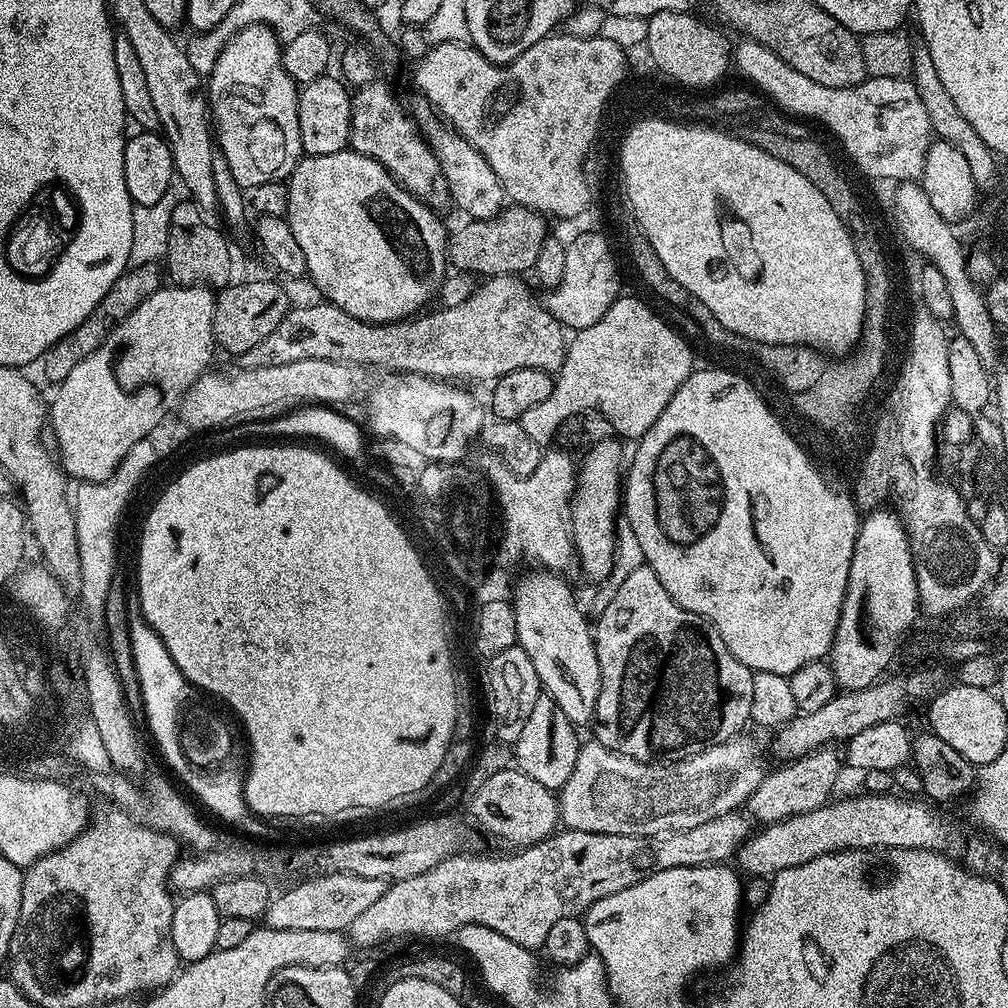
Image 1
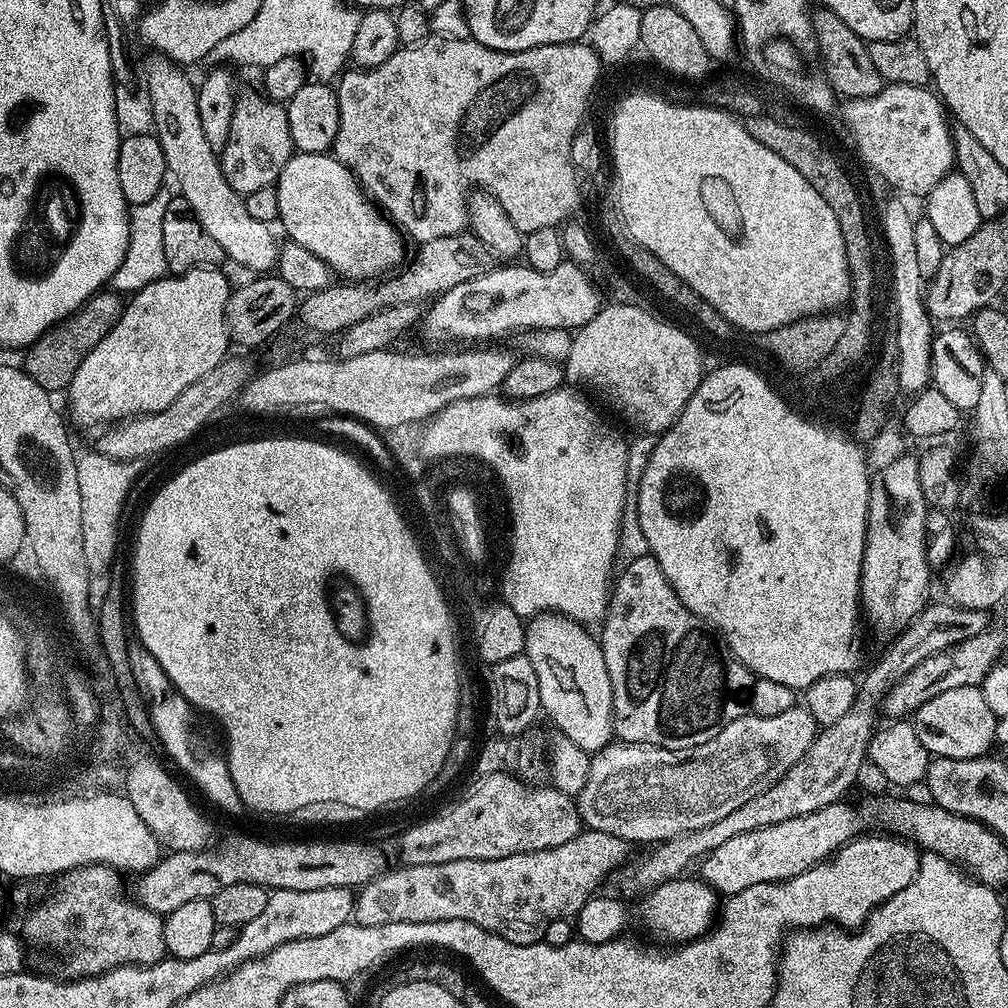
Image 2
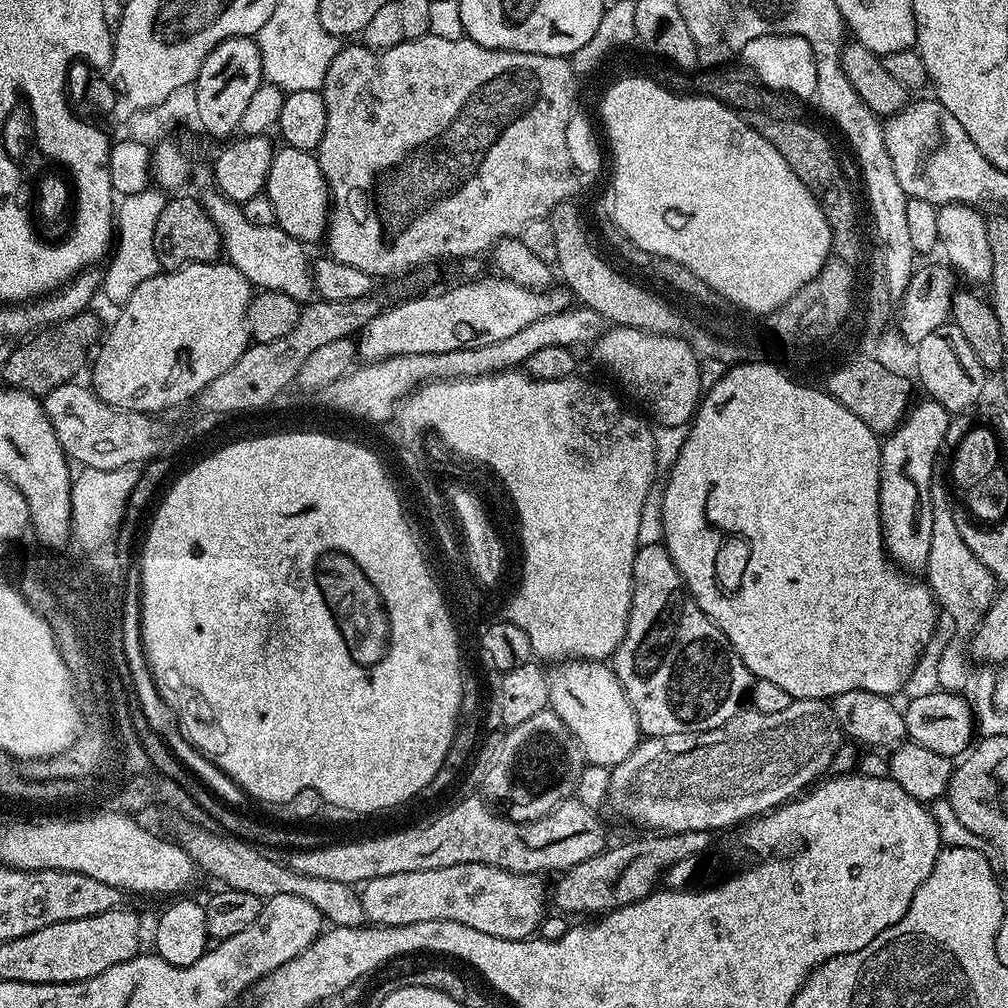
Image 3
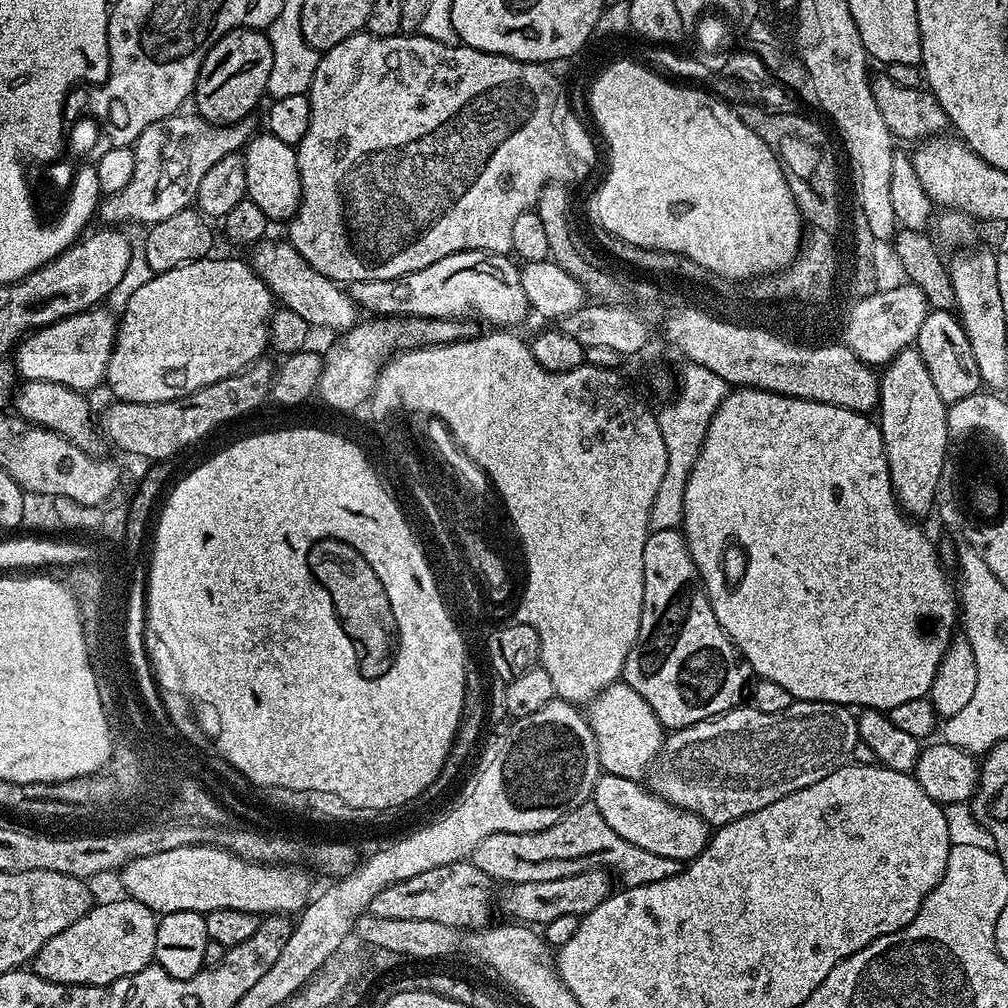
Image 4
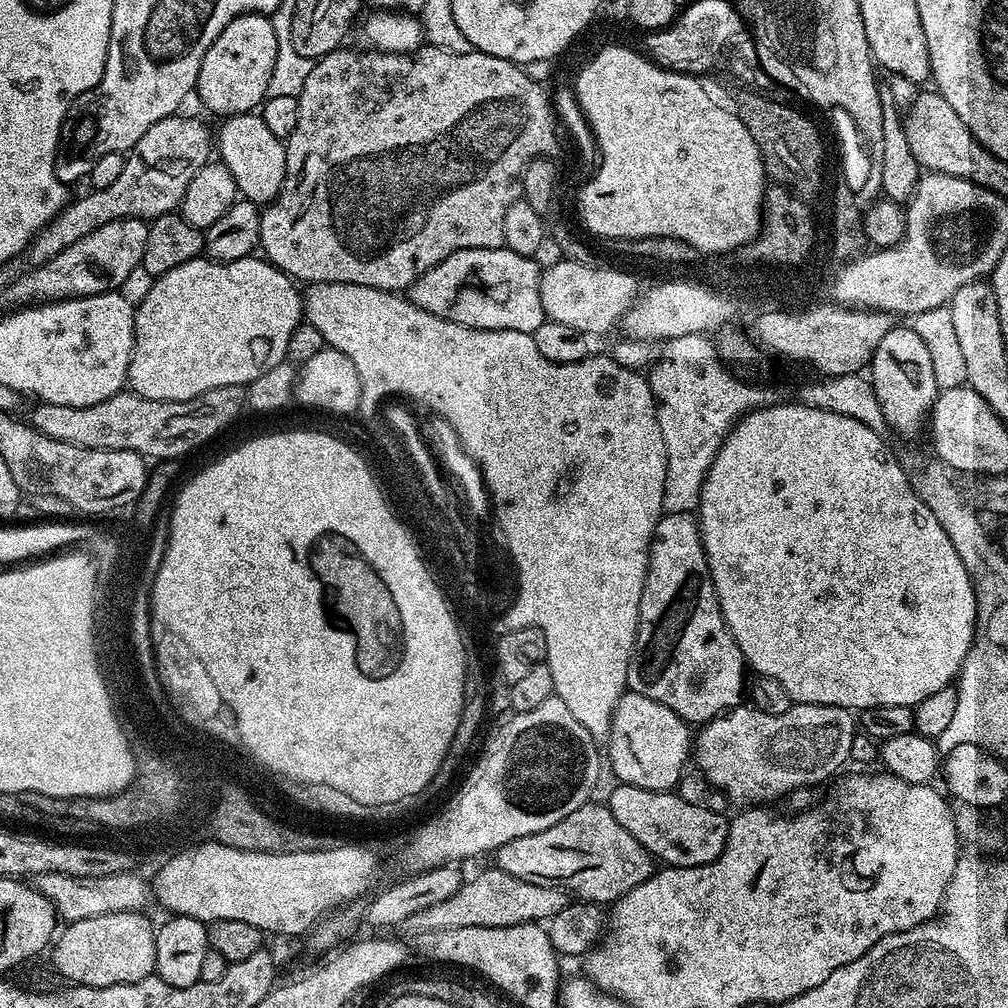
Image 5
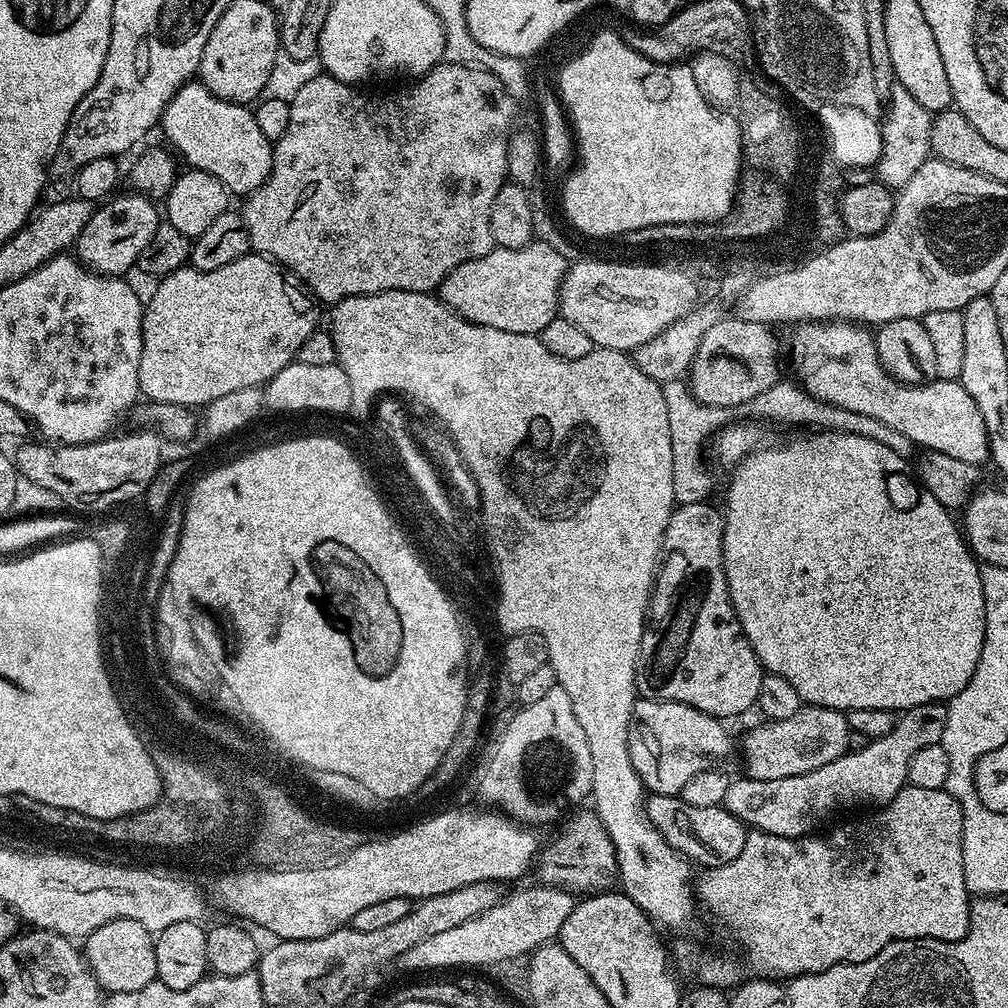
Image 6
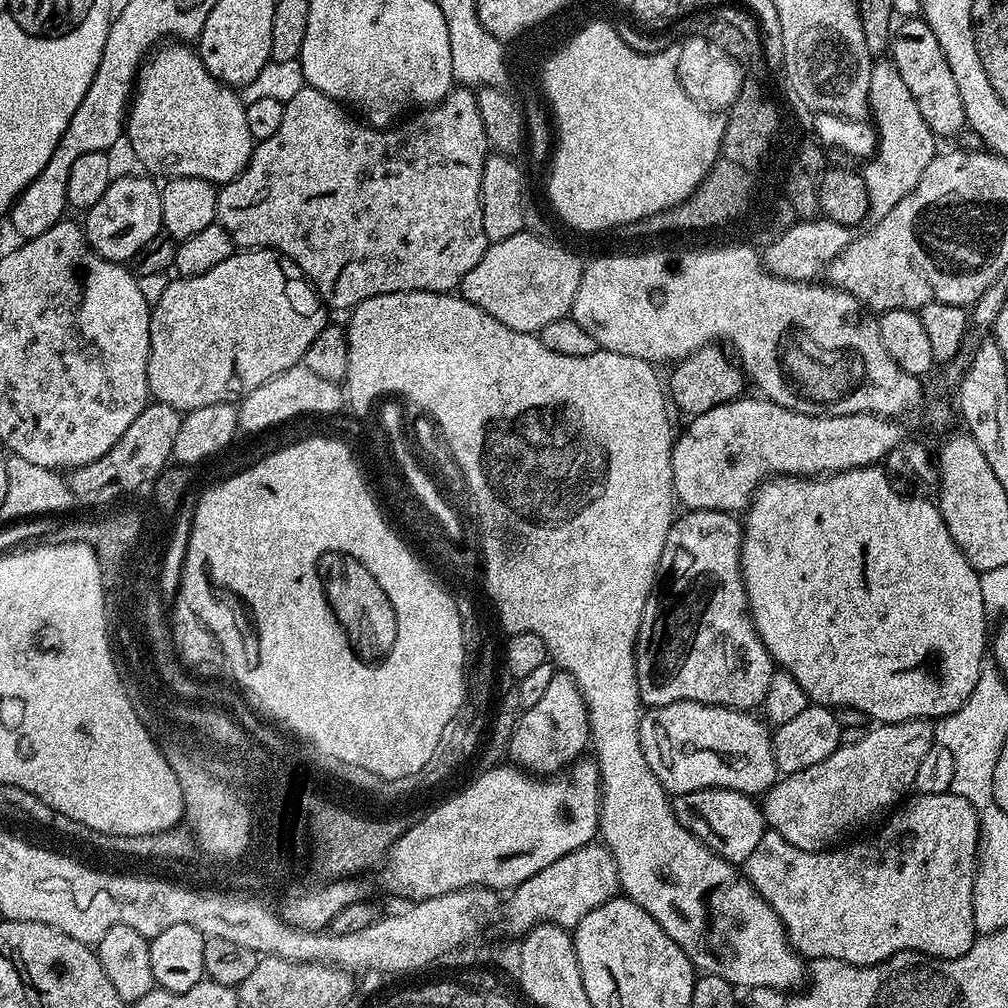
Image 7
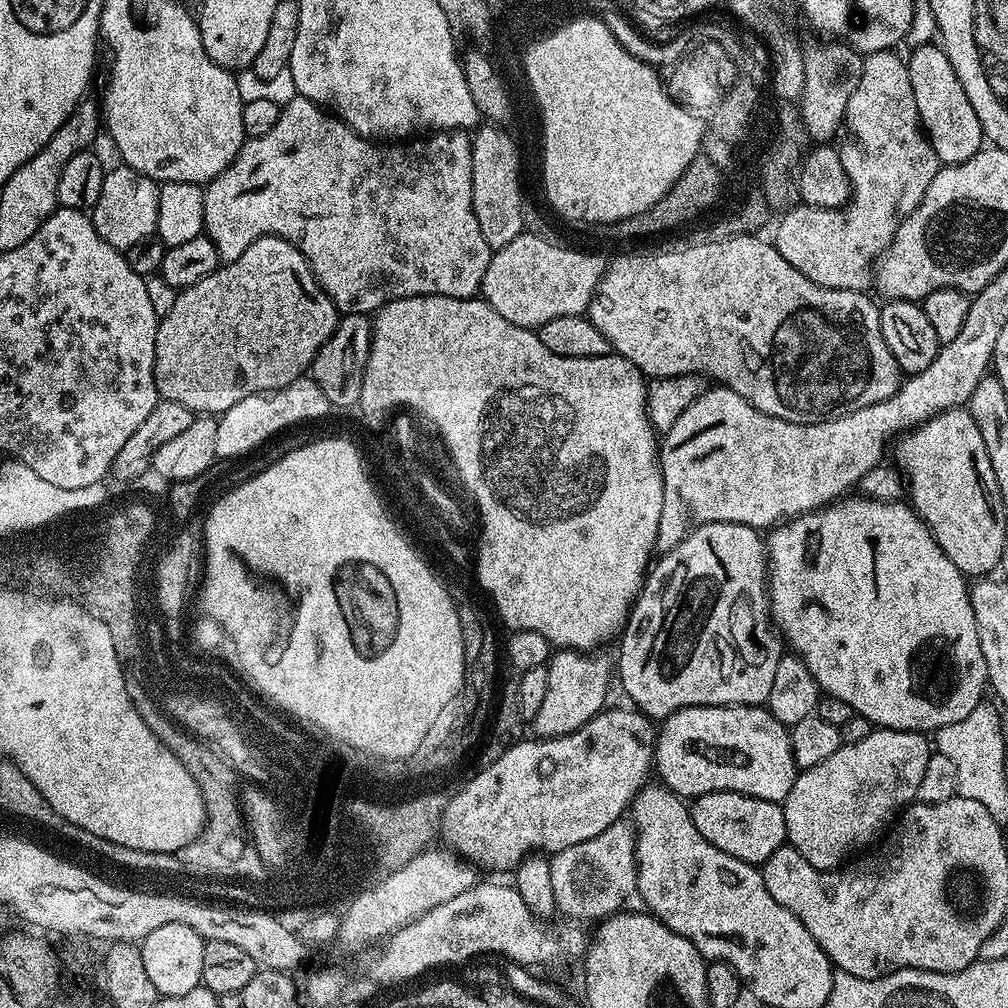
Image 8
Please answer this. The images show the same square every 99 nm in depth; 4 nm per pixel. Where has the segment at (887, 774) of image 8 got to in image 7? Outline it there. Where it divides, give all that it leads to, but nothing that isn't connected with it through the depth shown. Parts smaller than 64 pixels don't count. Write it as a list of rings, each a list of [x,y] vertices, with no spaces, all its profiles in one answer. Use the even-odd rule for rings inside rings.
[[[931,720],[877,723],[865,731],[862,742],[841,744],[834,750],[834,754],[830,754],[830,758],[822,758],[822,762],[806,770],[789,772],[783,778],[777,779],[762,796],[762,811],[767,827],[782,834],[782,838],[798,846],[798,850],[823,852],[831,849],[834,842],[843,841],[840,839],[847,832],[854,831],[859,824],[868,824],[880,815],[883,817],[891,813],[913,791],[918,778],[918,766],[935,743],[936,724]]]

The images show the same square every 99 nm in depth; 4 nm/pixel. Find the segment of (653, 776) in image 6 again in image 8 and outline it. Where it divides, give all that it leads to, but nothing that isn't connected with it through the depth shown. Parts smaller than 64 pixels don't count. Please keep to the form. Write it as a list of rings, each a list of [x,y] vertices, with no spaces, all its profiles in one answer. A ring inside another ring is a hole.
[[[703,704],[671,712],[664,717],[656,733],[654,772],[657,777],[661,776],[663,787],[681,798],[695,798],[711,792],[741,792],[777,802],[783,802],[790,794],[790,786],[794,786],[798,775],[789,725],[778,722],[767,707],[751,704]]]

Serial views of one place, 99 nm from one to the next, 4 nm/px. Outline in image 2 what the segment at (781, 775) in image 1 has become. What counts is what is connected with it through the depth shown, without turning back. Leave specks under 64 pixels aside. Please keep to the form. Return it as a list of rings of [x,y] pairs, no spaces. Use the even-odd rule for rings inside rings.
[[[944,602],[944,604],[929,603],[928,607],[923,608],[889,643],[892,645],[885,650],[882,656],[877,658],[876,665],[864,677],[859,677],[856,700],[850,706],[850,710],[846,714],[842,714],[842,718],[838,718],[838,722],[823,725],[817,731],[810,750],[806,750],[804,757],[792,766],[790,770],[786,770],[786,774],[782,774],[782,778],[778,778],[778,782],[774,782],[762,794],[750,798],[750,802],[745,802],[744,805],[738,806],[738,810],[725,814],[719,822],[710,822],[710,826],[702,826],[702,830],[690,830],[686,834],[678,834],[669,840],[661,840],[659,844],[645,847],[641,851],[644,852],[641,856],[633,855],[625,860],[610,877],[610,888],[612,884],[612,889],[610,889],[611,895],[624,902],[629,902],[628,900],[633,900],[633,902],[639,901],[667,880],[683,877],[687,873],[684,871],[692,863],[695,865],[701,858],[708,856],[715,847],[721,846],[722,842],[729,841],[736,834],[749,833],[752,830],[760,830],[762,827],[770,826],[772,823],[789,821],[790,818],[812,814],[816,810],[822,810],[823,807],[830,806],[831,803],[843,801],[847,797],[847,792],[853,791],[858,778],[858,766],[862,766],[862,762],[868,759],[868,747],[872,741],[872,733],[878,727],[876,714],[879,711],[881,712],[884,699],[890,694],[892,687],[903,676],[910,674],[910,670],[914,670],[914,666],[926,662],[926,658],[938,654],[938,650],[946,650],[946,646],[954,646],[958,642],[966,642],[966,638],[974,638],[979,632],[984,632],[990,626],[988,617],[990,616],[987,611],[966,609],[962,605],[951,602]]]

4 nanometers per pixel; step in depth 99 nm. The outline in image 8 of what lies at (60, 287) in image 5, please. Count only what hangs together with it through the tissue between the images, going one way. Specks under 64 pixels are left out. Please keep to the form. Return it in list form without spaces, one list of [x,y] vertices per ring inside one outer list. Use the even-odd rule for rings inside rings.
[[[127,166],[119,167],[109,167],[105,171],[102,194],[98,194],[98,202],[94,202],[90,215],[94,230],[98,230],[98,234],[110,242],[110,246],[126,250],[134,246],[134,242],[142,242],[155,233],[160,189],[157,181],[146,174]]]

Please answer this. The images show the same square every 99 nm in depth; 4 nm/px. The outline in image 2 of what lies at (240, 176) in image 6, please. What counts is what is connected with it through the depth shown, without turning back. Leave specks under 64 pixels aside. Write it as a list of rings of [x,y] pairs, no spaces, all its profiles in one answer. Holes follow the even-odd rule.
[[[296,152],[288,159],[286,166],[282,166],[282,174],[274,187],[278,194],[279,223],[284,224],[288,231],[287,239],[298,242],[298,246],[306,246],[310,254],[318,254],[318,258],[322,258],[322,262],[333,268],[339,277],[352,282],[372,282],[405,263],[406,240],[400,229],[382,215],[381,209],[361,188],[356,175],[338,162],[335,156],[323,152]]]

